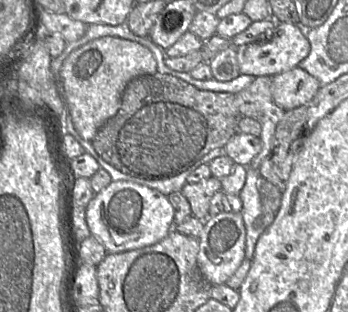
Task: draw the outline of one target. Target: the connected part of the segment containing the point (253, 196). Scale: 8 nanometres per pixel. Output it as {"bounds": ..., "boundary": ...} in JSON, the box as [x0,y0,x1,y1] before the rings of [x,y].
{"bounds":[239,167,276,260],"boundary":[[[247,167],[246,182],[239,193],[242,201],[241,215],[246,228],[245,258],[252,260],[256,243],[262,233],[272,224],[276,213],[264,210],[258,191],[259,171]]]}

